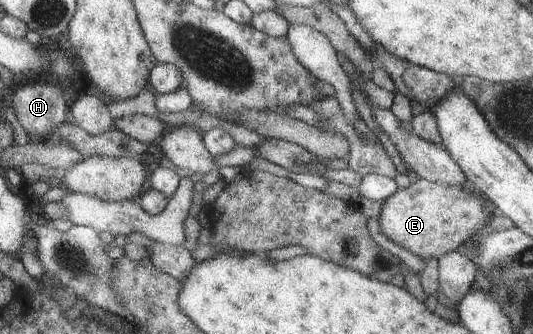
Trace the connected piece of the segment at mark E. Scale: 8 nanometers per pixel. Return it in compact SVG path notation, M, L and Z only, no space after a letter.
M417 178L405 188L397 188L393 195L389 195L383 201L383 207L377 217L377 230L381 232L391 242L411 251L421 259L438 258L447 252L458 250L475 231L483 225L488 225L491 216L485 209L485 201L471 191L465 191L461 187L449 187L437 182L428 182Z

